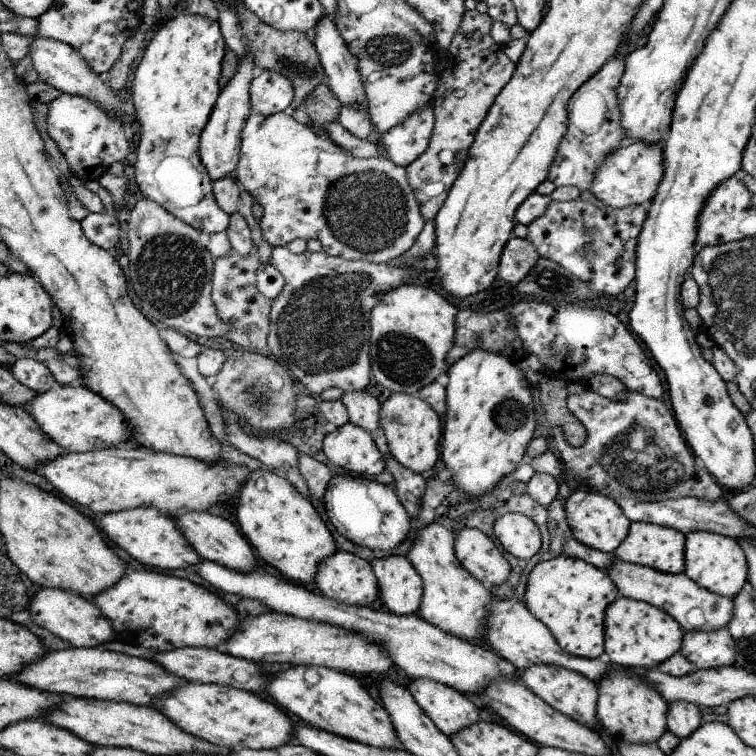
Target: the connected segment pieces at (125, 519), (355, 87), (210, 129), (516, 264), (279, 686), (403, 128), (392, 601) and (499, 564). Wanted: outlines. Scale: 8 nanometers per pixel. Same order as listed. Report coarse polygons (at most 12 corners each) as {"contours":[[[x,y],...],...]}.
{"contours":[[[157,508],[106,513],[114,544],[150,568],[204,560]],[[324,15],[311,36],[328,88],[367,110],[357,58]],[[248,52],[203,130],[200,154],[212,180],[234,175],[252,112],[257,64]],[[513,236],[497,276],[517,286],[540,258],[527,238]],[[277,667],[264,693],[296,720],[405,750],[353,675]],[[428,103],[387,130],[382,144],[401,167],[429,145]],[[404,555],[370,562],[379,605],[417,613],[423,580]],[[476,528],[455,539],[456,558],[485,586],[510,574],[508,560]]]}

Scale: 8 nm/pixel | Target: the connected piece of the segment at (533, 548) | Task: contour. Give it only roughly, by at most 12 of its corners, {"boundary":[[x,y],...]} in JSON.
{"boundary":[[526,515],[494,522],[500,546],[528,560],[541,547],[541,530]]}

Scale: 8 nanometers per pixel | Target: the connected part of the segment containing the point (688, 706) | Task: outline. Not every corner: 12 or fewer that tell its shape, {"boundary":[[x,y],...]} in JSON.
{"boundary":[[671,702],[667,728],[682,740],[703,716],[691,702]]}

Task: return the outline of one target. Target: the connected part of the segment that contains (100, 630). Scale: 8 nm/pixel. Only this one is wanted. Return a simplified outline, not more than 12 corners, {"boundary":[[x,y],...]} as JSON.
{"boundary":[[42,588],[32,621],[74,648],[119,640],[90,598]]}

